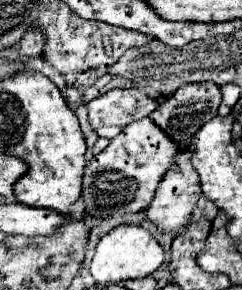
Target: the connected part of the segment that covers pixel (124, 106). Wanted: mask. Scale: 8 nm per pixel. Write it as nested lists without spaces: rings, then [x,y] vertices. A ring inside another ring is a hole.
[[[109,90],[87,104],[93,130],[103,138],[115,138],[127,124],[149,116],[157,100],[143,90]]]

